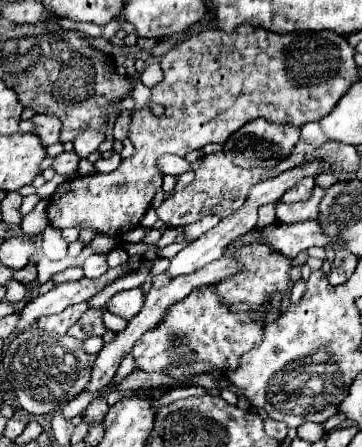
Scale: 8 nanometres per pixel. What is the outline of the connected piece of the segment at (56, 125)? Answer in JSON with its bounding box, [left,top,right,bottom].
[32,114,62,146]

